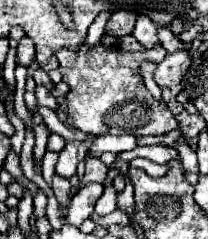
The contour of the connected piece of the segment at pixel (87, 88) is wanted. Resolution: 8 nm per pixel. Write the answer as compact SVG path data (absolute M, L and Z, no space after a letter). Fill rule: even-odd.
M98 43L94 49L82 45L78 51L68 49L56 51L62 81L70 85L70 93L66 95L68 121L76 129L94 135L130 133L134 137L146 137L146 135L166 135L168 131L176 129L178 123L170 113L170 109L166 107L166 103L156 101L144 87L142 79L136 75L136 69L145 58L166 55L167 52L161 45L134 53L126 53L120 47L104 49L102 43Z

